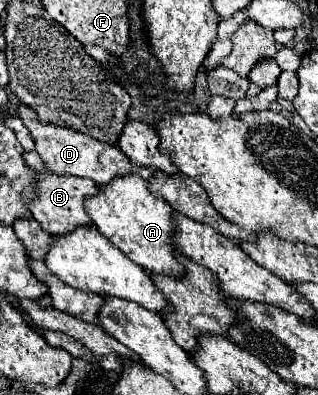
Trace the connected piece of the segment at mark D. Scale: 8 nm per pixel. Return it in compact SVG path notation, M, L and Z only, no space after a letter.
M18 105L18 113L20 113L20 119L26 123L26 127L30 129L30 135L34 137L34 143L36 143L36 151L46 161L50 171L54 171L58 175L88 177L94 183L98 183L100 187L108 185L114 177L122 177L122 175L130 175L130 173L140 175L144 181L150 181L152 169L130 165L130 159L122 153L122 149L108 145L108 143L102 143L102 141L94 141L92 137L78 133L78 131L72 131L72 129L66 129L66 127L40 123L36 113L26 105Z

